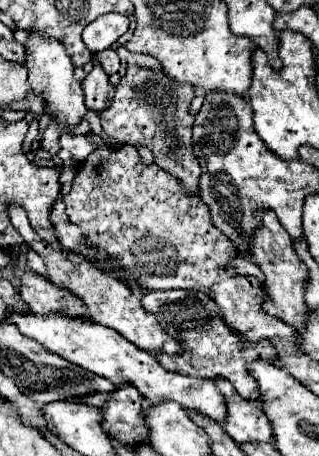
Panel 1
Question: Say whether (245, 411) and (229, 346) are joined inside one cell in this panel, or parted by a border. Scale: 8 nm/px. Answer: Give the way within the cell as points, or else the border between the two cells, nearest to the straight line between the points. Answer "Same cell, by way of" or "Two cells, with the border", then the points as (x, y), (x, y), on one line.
Two cells, with the border (215, 381), (219, 378), (228, 380), (243, 398), (260, 401)

